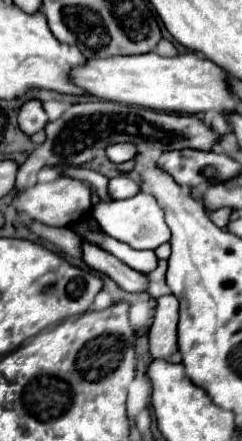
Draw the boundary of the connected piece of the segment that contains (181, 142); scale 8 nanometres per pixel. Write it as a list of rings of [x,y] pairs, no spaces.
[[[95,100],[85,104],[73,104],[63,112],[61,118],[49,122],[45,126],[45,142],[37,146],[25,164],[19,166],[17,172],[17,192],[35,184],[37,172],[43,166],[83,166],[95,156],[103,154],[107,146],[119,142],[133,142],[137,146],[151,146],[161,152],[195,148],[195,150],[213,150],[217,148],[217,140],[221,138],[217,132],[207,128],[197,116],[179,116],[165,114],[155,110],[145,110],[141,106],[127,106],[107,100]]]

